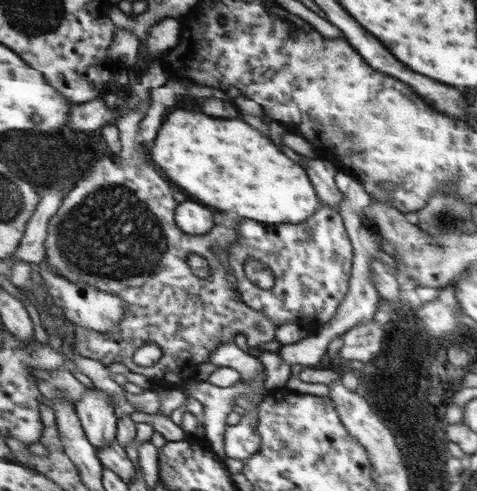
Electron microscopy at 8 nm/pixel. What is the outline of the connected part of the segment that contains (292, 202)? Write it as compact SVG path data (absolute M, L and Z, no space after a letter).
M180 109L168 117L156 145L152 144L152 147L154 161L166 171L166 175L172 175L172 181L206 205L222 211L236 211L242 217L262 223L304 223L324 206L308 171L290 159L270 137L242 119L216 119L202 111Z

